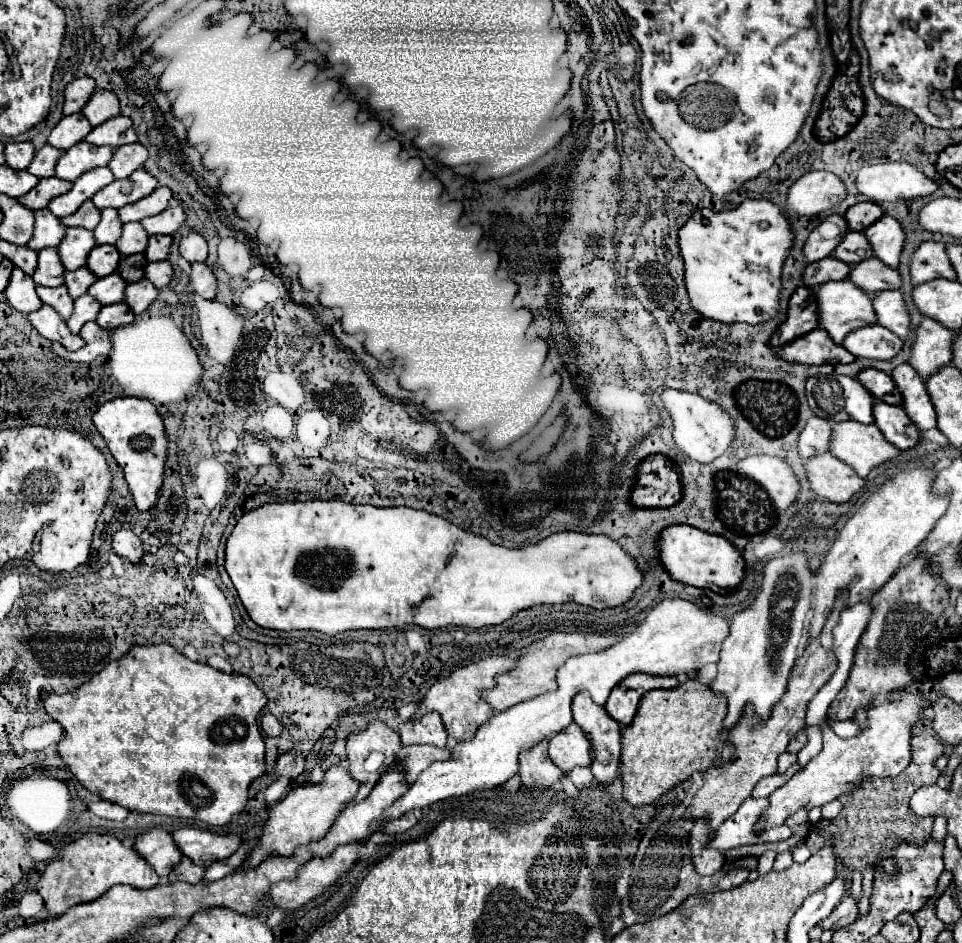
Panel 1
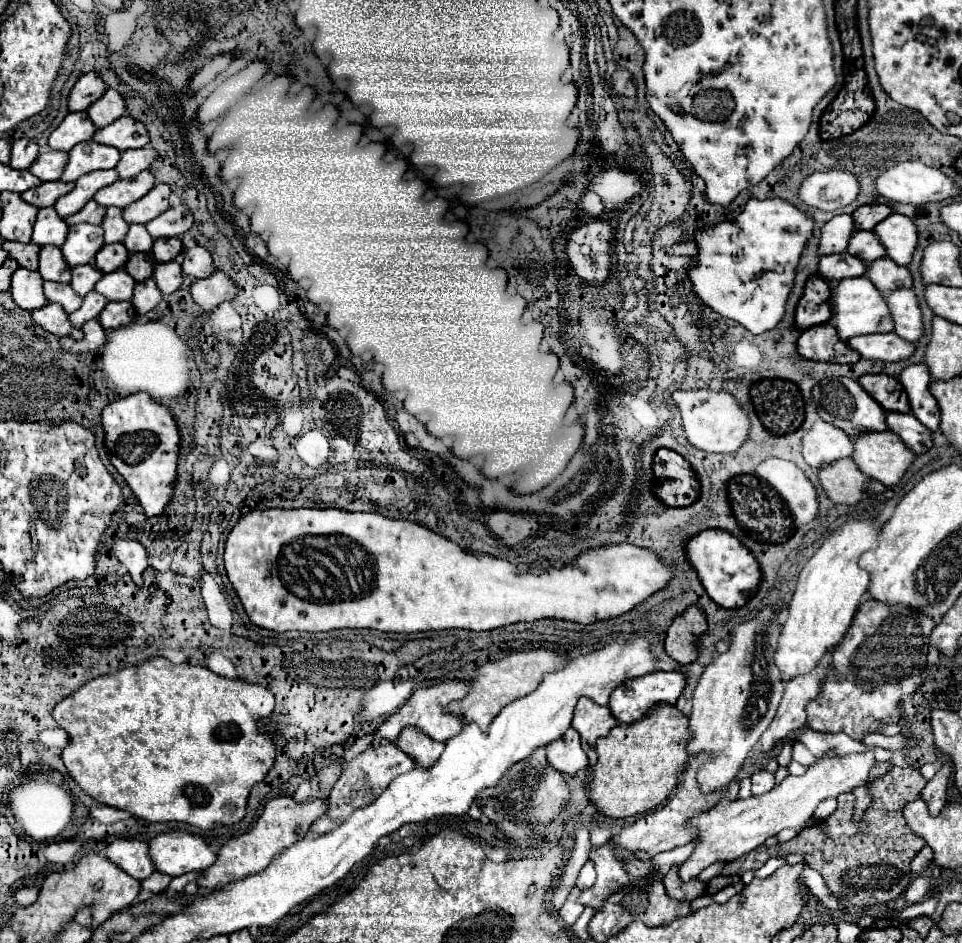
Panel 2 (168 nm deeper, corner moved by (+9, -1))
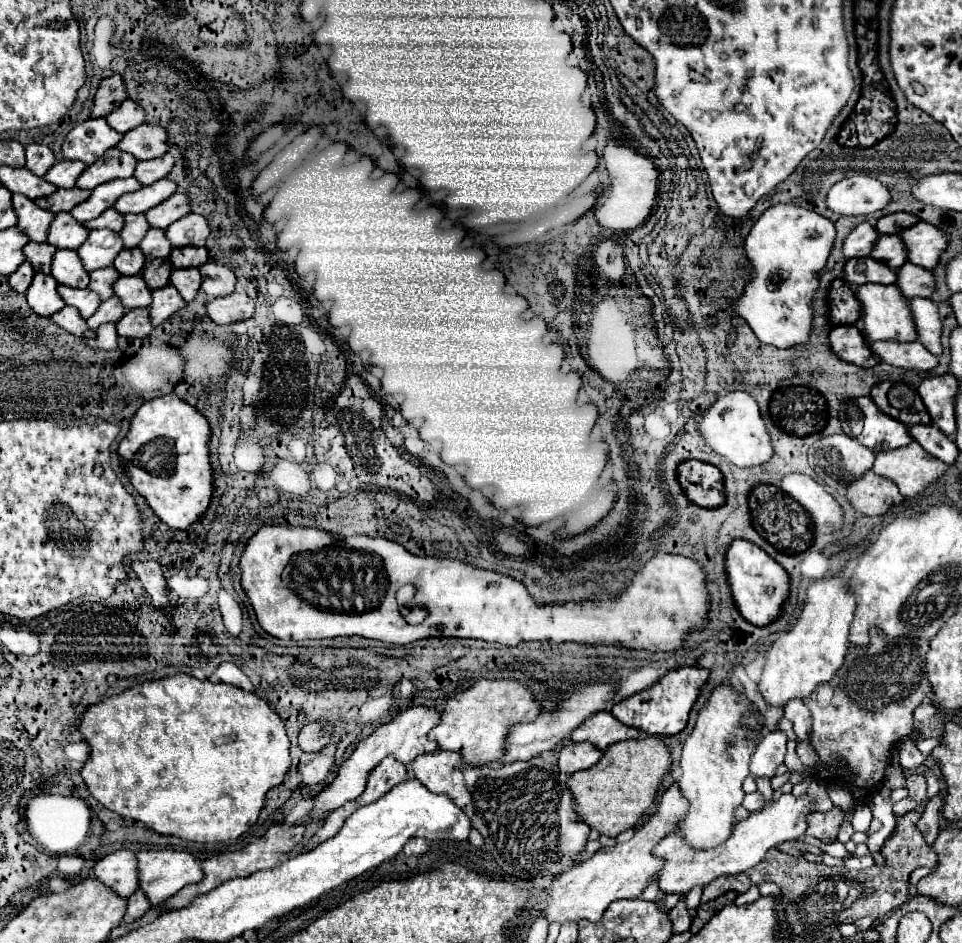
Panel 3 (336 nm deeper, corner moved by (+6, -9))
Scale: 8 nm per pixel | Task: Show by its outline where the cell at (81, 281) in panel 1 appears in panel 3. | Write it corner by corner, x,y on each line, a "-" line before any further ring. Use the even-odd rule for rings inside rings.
104,267
104,269
96,269
90,273
90,285
88,289
92,289
94,293
100,295
100,299
108,299
112,293
112,283
120,277
120,273
116,273
114,267

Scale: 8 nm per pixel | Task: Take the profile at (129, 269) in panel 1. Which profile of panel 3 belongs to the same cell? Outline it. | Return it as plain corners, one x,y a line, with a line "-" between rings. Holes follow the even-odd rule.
154,259
154,261
148,261
144,265
142,279
146,281
148,289
160,289
160,287
168,285
170,273
172,273
170,261
166,261
166,259

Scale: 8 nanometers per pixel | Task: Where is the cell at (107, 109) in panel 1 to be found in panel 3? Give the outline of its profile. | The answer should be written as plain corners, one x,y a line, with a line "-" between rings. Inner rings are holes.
132,99
124,101
118,109
114,109
106,121
110,123
110,127
118,133
126,133
134,127
138,127
140,123
144,123
144,113
142,113
142,107
138,107
138,103
134,103

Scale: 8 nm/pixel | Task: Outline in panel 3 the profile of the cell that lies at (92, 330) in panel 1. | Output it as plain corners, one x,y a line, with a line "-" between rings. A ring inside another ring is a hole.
106,323
106,325
100,325
98,331
96,331
96,339
88,341
84,339
84,345
88,345
90,349
104,349
104,351
112,351
116,349
116,339
118,339
118,333
116,333
116,327
114,323

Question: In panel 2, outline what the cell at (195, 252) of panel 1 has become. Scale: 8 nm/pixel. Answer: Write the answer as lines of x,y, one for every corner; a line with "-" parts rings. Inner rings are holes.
193,247
183,255
183,273
191,275
195,279
203,279
203,277
211,277
211,273
215,273
215,263
211,253
205,247

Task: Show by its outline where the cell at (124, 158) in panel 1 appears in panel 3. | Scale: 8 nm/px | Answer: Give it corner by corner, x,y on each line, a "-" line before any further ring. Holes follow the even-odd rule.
168,153
162,157
150,159
150,161
138,161
134,177
140,181
140,185
150,185
150,183
166,177
170,173
172,165
174,165
174,159

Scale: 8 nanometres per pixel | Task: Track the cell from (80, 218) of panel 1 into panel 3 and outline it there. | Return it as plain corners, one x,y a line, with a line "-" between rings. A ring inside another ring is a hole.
106,209
100,217
84,223
86,229
112,229
112,231
120,231
122,225
124,225
124,217
114,209

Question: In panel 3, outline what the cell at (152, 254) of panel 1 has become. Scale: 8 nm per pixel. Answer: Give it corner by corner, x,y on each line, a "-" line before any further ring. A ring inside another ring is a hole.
174,247
170,253
170,263
176,269
188,269
198,267
208,261
208,249
206,247

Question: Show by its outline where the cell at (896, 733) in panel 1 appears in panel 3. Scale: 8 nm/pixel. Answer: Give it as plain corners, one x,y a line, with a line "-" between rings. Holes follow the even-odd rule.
782,795
780,799
772,799
764,809
760,811
752,811
746,819
736,821
732,827
730,837
714,847
714,849
690,849
690,845
682,839
680,833
670,833
666,835
656,847
654,847
654,855
664,857
666,865
664,869
656,875
660,889
664,893
678,893
678,895
686,895
692,887
700,885
708,885
710,881
714,881
714,877
720,875
736,875
742,873
750,867
754,867
758,861
762,861
762,857
766,855
766,851
770,847
776,847
784,841
792,841
792,839
800,839
806,829
808,829
808,815
814,813
816,801
810,795
802,795
802,797
792,797
792,795

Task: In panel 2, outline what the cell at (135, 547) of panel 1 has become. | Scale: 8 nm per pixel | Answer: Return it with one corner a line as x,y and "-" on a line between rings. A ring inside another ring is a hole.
117,539
113,545
113,553
117,555
117,559
127,567
129,575
133,577
135,585
141,587
143,585
143,571
149,567
147,561
147,551
139,541
125,541
125,539

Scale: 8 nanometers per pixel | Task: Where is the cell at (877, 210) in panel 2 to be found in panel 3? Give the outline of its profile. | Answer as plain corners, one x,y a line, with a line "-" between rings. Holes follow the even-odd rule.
890,213
890,215
884,215
878,219
876,223
876,231
878,233
900,233
902,229
910,227
918,223
918,217
910,215
910,213

